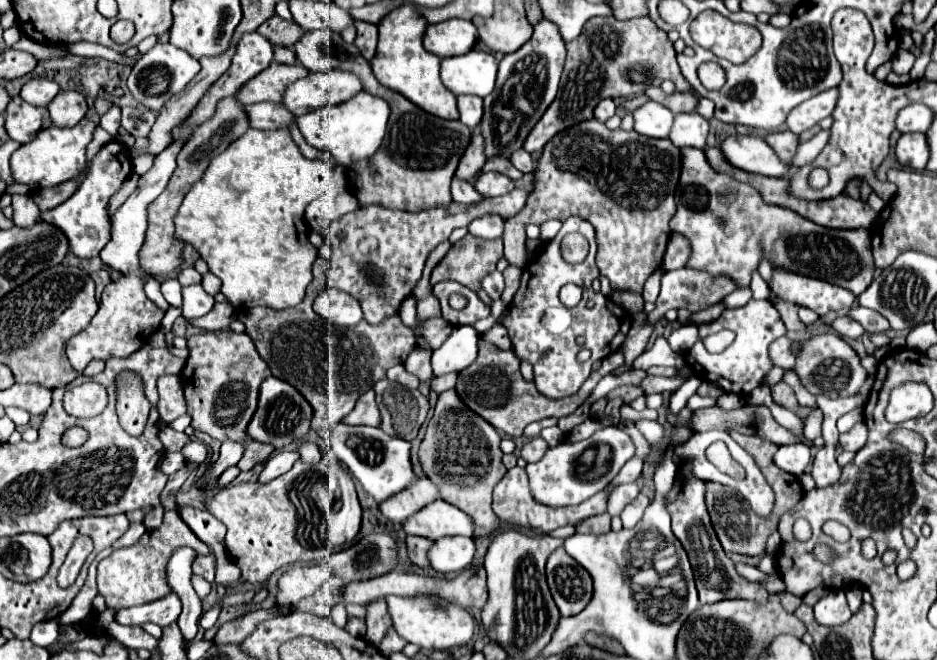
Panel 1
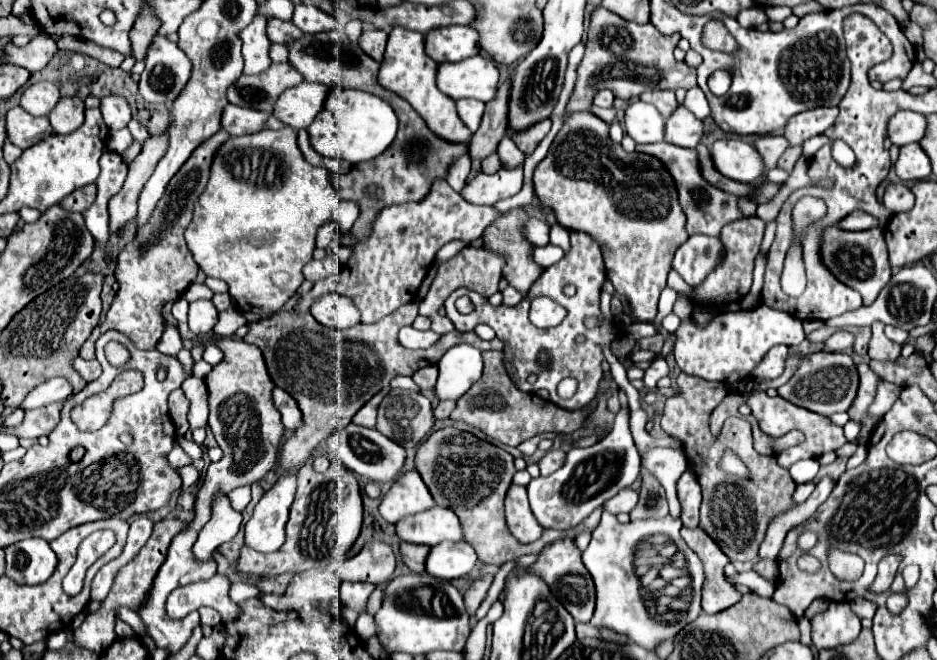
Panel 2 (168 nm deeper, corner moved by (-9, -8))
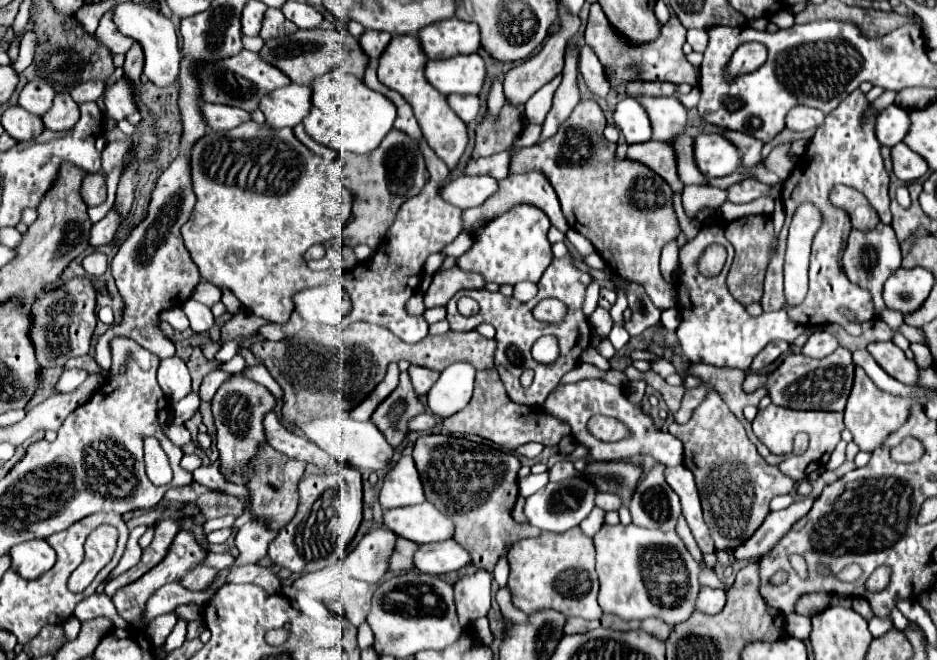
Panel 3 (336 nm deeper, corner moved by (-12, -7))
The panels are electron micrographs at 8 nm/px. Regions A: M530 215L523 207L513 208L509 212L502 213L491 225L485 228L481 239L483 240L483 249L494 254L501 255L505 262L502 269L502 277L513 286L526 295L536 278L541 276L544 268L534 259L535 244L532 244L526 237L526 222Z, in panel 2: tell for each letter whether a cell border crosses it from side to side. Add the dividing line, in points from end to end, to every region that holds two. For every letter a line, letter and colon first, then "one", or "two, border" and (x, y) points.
A: one

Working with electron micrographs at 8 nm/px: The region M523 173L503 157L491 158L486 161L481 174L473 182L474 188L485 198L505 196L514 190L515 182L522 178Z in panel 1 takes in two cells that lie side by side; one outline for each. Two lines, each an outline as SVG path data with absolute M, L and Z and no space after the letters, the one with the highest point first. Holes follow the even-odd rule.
M495 157L491 158L491 160L487 160L486 165L481 170L481 173L486 172L496 172L503 176L508 176L512 181L520 180L520 178L523 177L523 173L520 173L520 170L515 168L509 159L503 157Z
M496 172L481 173L473 182L474 188L485 198L505 196L514 190L515 182Z

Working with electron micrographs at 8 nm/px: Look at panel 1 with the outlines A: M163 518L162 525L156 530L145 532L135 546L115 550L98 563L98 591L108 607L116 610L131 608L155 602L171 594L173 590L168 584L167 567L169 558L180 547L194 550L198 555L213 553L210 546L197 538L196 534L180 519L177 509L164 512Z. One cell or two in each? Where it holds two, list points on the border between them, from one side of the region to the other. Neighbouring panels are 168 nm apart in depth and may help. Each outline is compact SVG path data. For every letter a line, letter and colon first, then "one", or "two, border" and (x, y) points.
A: one

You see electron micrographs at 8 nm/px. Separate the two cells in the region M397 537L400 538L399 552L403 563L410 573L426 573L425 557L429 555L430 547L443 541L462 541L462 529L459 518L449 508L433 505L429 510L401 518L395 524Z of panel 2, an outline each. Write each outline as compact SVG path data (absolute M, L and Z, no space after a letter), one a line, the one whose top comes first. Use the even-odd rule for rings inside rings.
M436 505L424 512L401 518L395 524L395 531L403 542L428 547L443 541L462 541L459 518L453 510Z
M403 542L399 545L399 552L403 563L410 573L426 573L425 557L429 555L430 547L421 544L412 544L410 542Z

